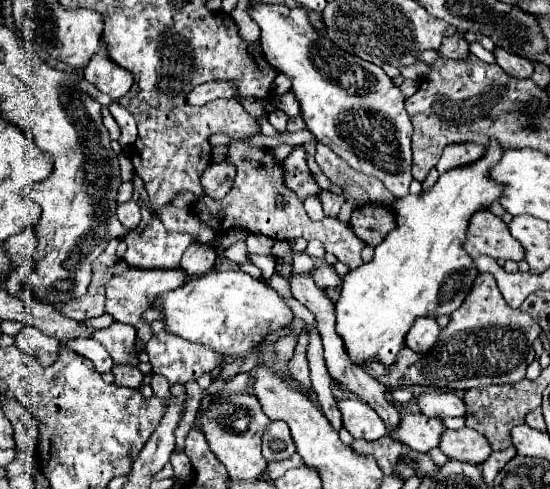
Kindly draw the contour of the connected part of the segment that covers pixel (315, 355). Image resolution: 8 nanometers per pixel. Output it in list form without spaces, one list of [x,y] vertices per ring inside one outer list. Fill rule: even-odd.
[[[302,306],[302,312],[296,312],[298,318],[304,320],[306,328],[308,328],[308,350],[306,350],[306,358],[308,358],[308,366],[310,366],[310,380],[312,380],[312,388],[316,392],[316,398],[320,402],[320,408],[324,412],[324,416],[328,418],[328,422],[332,422],[332,426],[336,430],[342,428],[342,422],[340,422],[340,412],[336,408],[336,402],[334,402],[334,396],[330,392],[330,374],[326,370],[326,364],[324,364],[324,358],[322,358],[322,342],[320,342],[320,334],[318,334],[318,328],[316,328],[316,320],[312,316],[312,312],[308,308]]]

